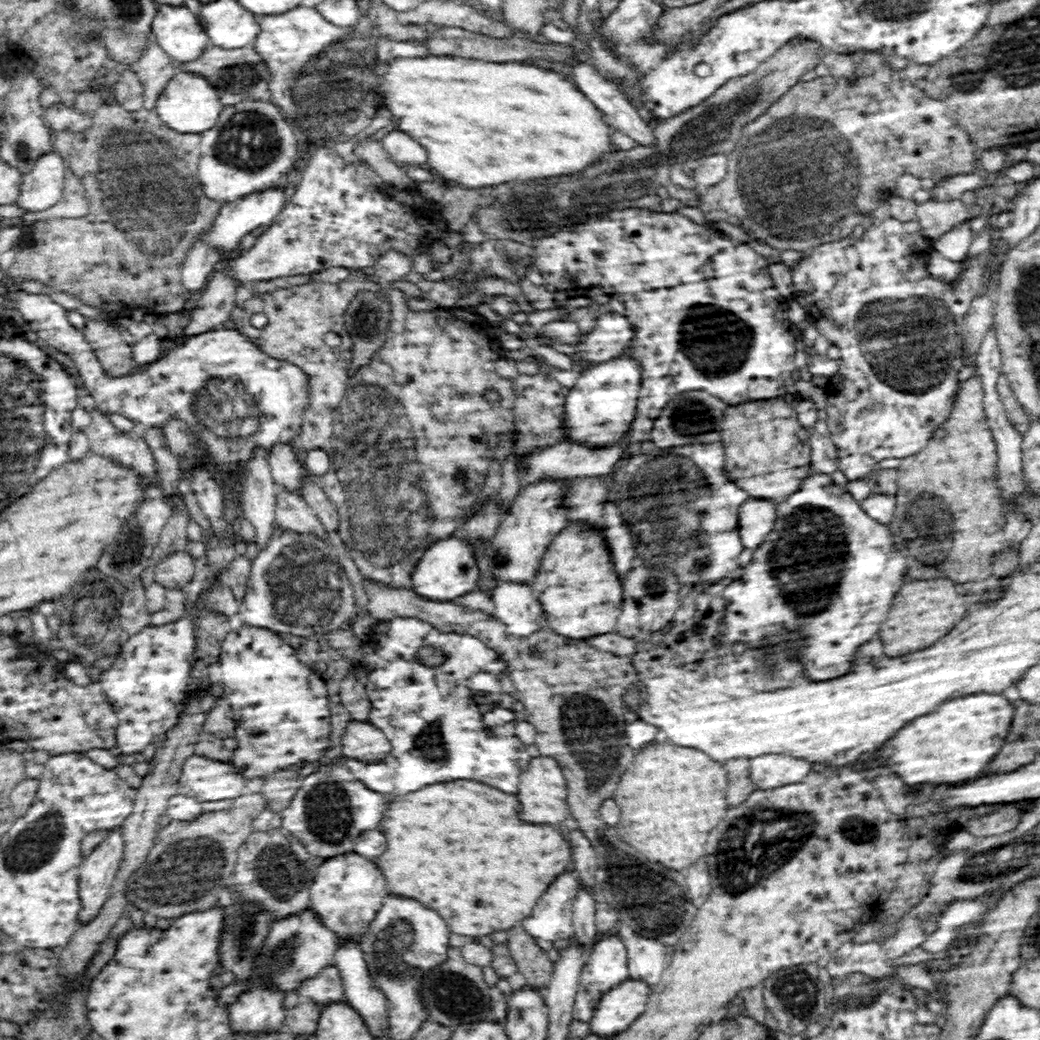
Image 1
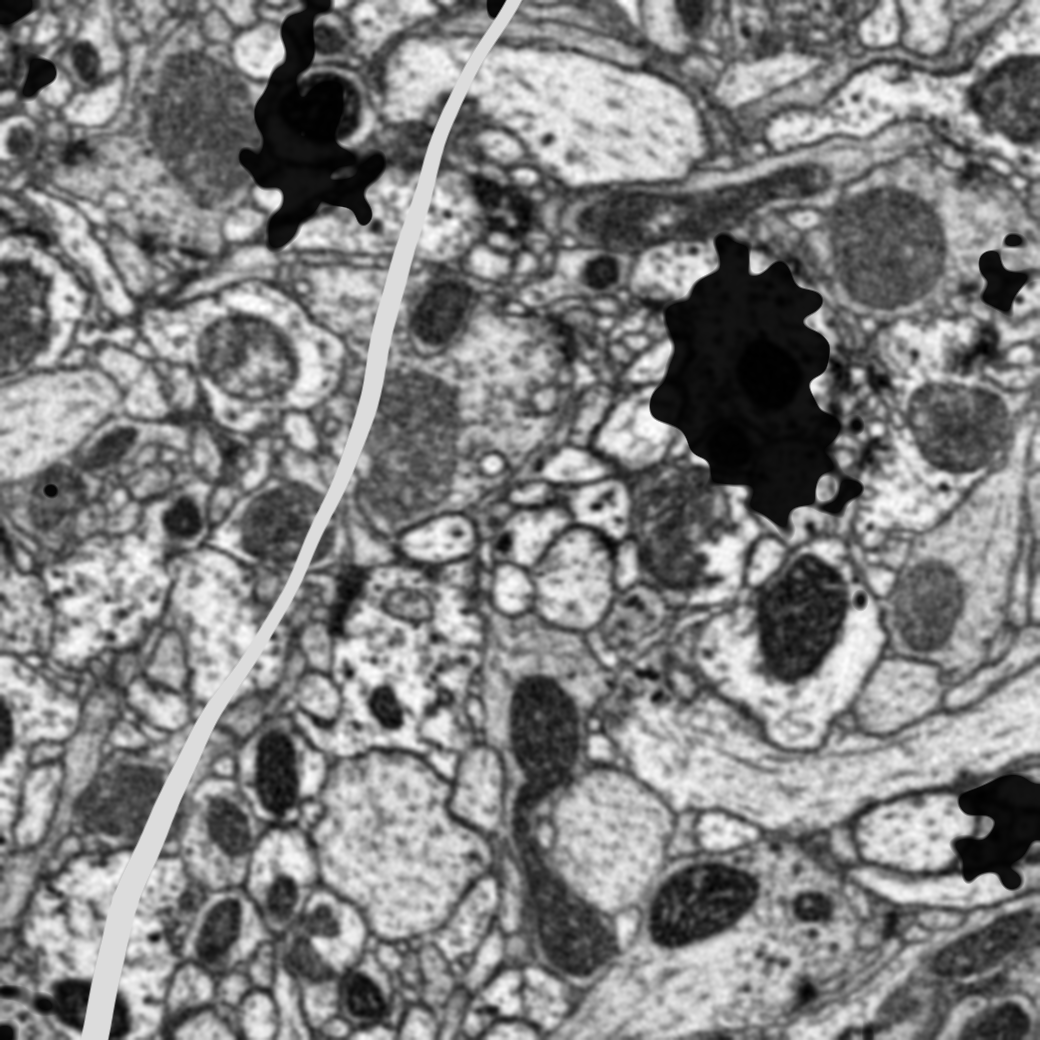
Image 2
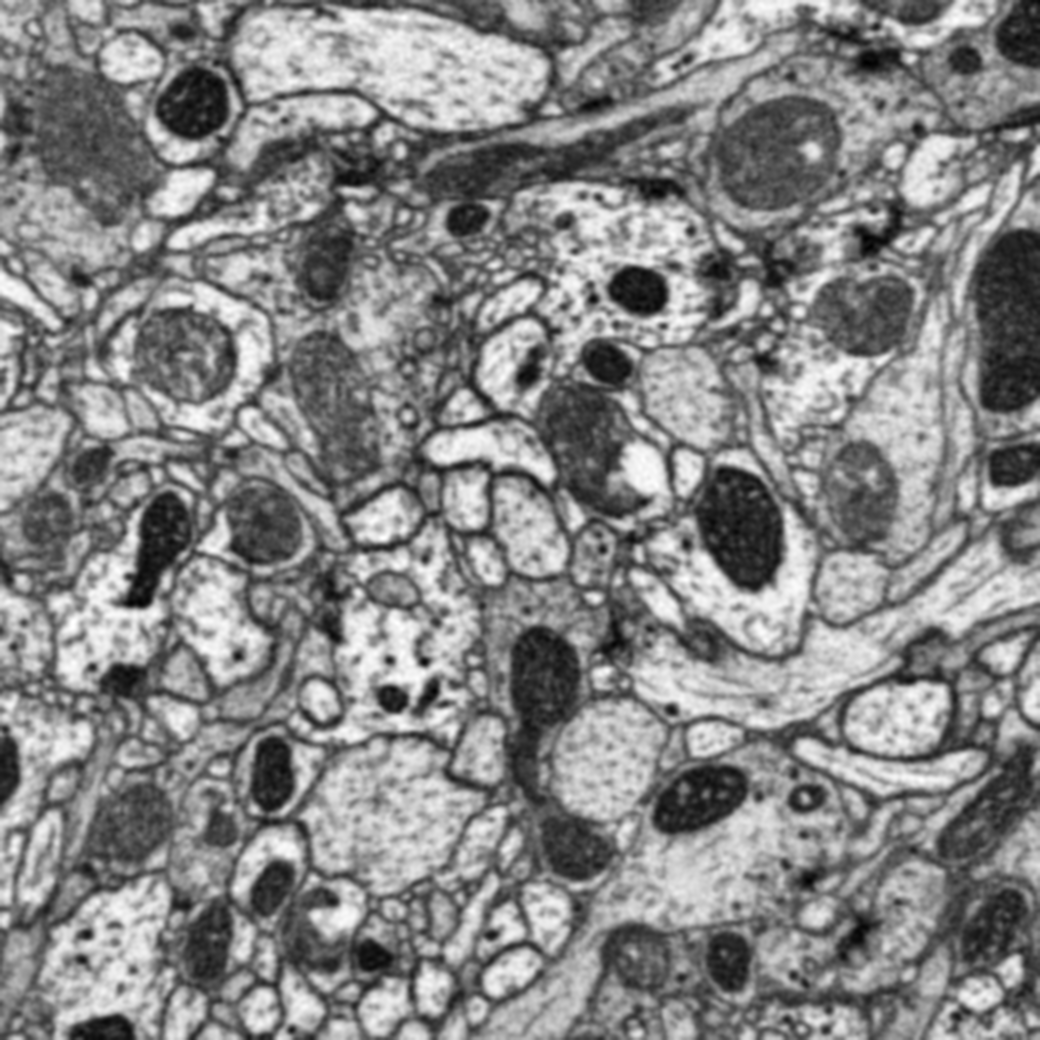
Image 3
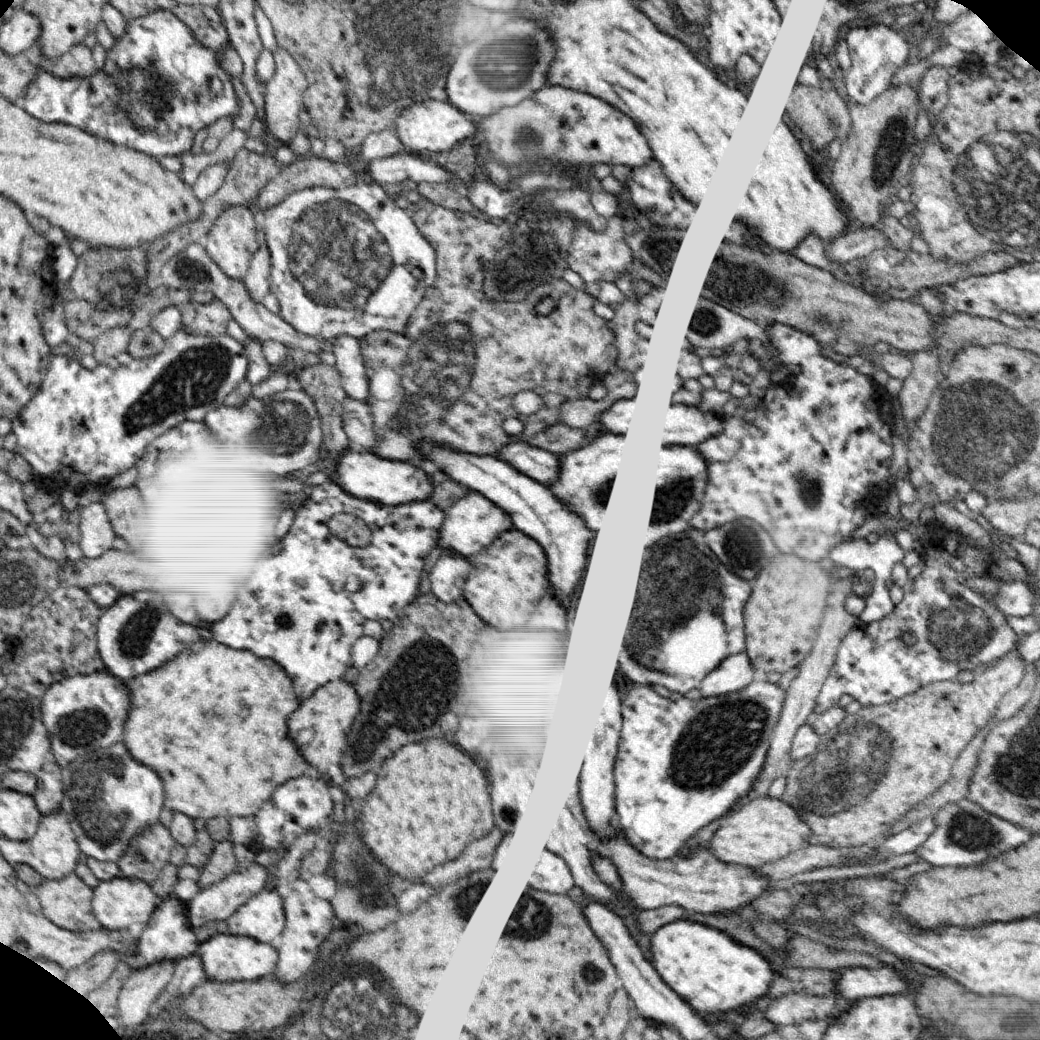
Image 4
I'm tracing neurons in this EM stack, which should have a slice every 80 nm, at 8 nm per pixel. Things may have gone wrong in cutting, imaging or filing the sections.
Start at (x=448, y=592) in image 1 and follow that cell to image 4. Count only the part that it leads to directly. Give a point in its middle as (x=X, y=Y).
(x=391, y=483)

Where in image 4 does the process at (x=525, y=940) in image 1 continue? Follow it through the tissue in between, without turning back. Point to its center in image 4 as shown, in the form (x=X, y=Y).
(x=223, y=864)

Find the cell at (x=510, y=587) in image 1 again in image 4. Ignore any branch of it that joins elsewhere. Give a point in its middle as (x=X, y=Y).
(x=445, y=579)

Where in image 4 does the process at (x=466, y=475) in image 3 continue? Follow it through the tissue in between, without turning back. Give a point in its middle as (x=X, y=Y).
(x=473, y=522)

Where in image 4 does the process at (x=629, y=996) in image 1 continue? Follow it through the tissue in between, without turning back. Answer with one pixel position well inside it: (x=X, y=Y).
(x=225, y=957)

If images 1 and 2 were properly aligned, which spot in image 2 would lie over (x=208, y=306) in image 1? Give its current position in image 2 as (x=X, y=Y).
(x=250, y=260)

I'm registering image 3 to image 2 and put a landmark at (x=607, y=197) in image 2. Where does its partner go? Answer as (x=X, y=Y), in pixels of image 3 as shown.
(x=469, y=150)

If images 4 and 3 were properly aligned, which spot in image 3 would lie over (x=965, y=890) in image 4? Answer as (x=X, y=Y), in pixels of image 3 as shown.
(x=1035, y=516)

